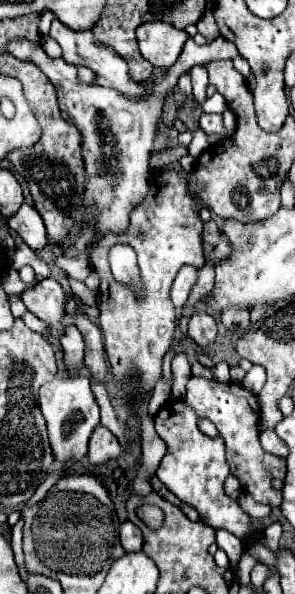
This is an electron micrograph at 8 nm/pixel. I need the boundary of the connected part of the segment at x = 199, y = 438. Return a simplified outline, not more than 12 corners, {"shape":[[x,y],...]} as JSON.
{"shape":[[186,402],[154,424],[166,442],[156,476],[204,524],[242,540],[250,516],[224,494],[222,438]]}

